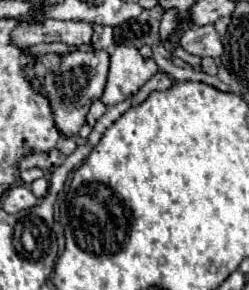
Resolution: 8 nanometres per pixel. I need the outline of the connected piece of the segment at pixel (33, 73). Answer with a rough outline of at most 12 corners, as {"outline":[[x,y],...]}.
{"outline":[[42,54],[24,68],[62,136],[104,94],[108,54]]}

